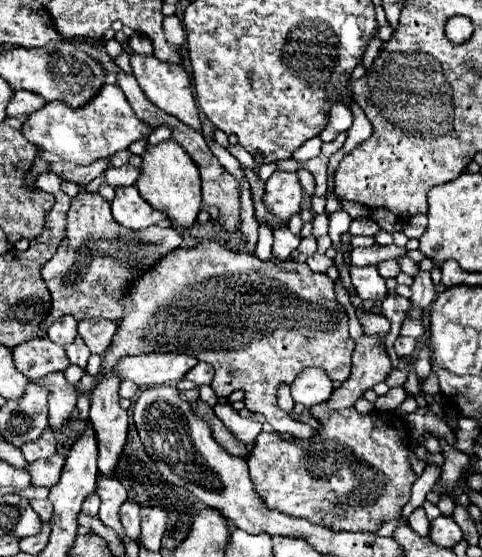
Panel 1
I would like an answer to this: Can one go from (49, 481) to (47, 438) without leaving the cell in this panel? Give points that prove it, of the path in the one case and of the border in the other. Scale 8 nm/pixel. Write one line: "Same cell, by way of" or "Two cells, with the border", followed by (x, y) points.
Two cells, with the border (28, 463), (37, 462), (38, 460), (47, 460), (48, 458), (50, 458), (50, 456), (53, 456), (55, 453), (57, 453)

